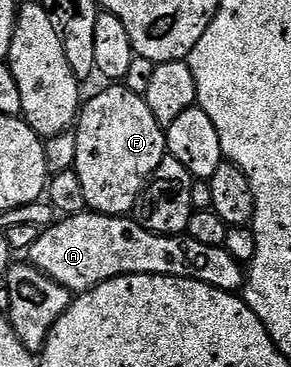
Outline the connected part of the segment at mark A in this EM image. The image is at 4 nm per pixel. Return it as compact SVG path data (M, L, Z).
M96 212L70 214L62 217L53 226L44 227L38 239L29 247L27 257L35 269L41 270L48 278L55 280L74 295L84 294L85 291L124 274L162 274L176 278L190 278L230 292L240 291L247 277L246 267L237 262L235 256L231 256L231 252L227 252L224 246L199 244L199 240L188 236L156 234L140 226L132 217Z

